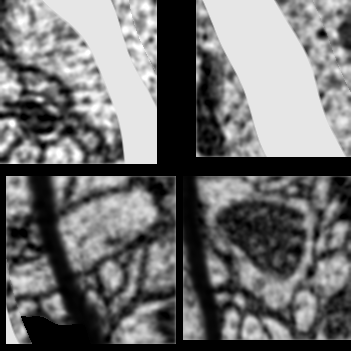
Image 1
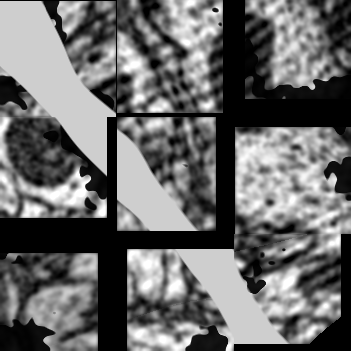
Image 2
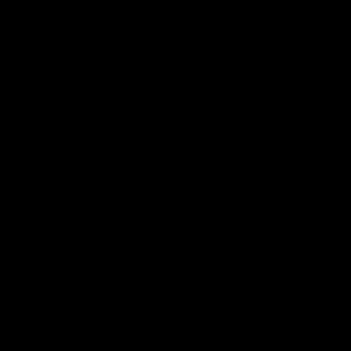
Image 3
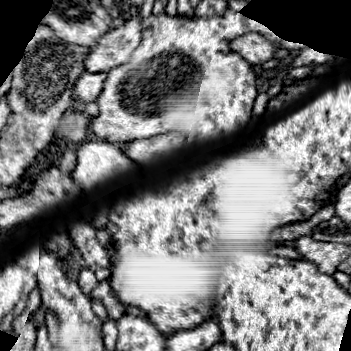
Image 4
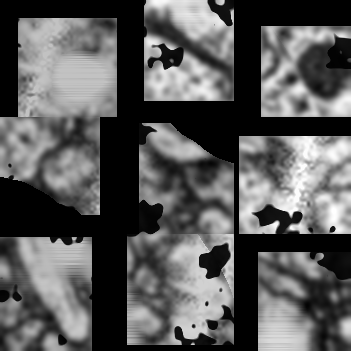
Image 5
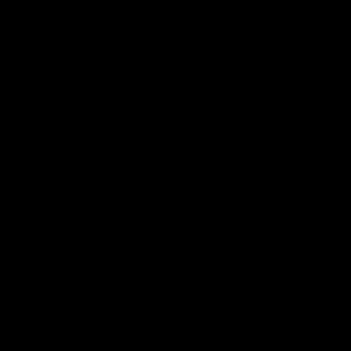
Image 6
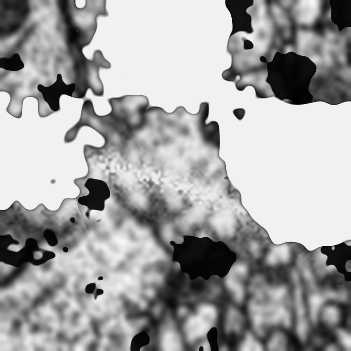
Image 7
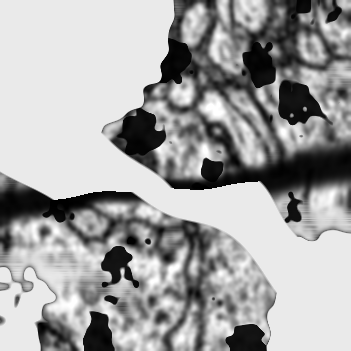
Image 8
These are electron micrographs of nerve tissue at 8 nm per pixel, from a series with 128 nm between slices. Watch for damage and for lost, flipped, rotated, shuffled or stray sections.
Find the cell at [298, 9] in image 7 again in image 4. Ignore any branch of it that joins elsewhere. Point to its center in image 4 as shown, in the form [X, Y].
[88, 84]

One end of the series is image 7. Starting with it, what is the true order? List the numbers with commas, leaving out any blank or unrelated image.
7, 8, 5, 4, 2, 1

